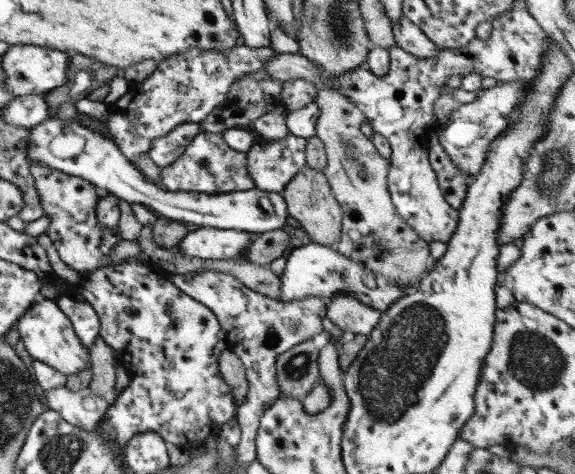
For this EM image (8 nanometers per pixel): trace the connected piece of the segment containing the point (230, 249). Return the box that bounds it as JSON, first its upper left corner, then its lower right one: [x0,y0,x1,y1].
[178,227,255,260]

